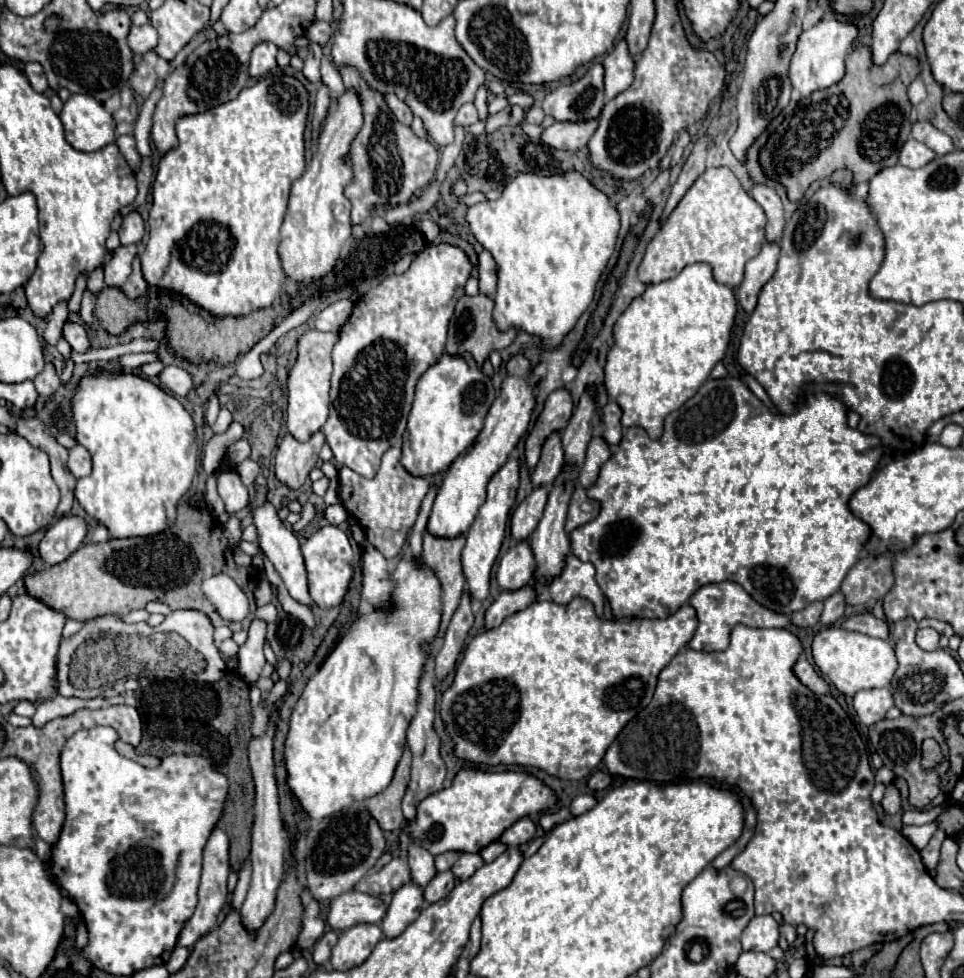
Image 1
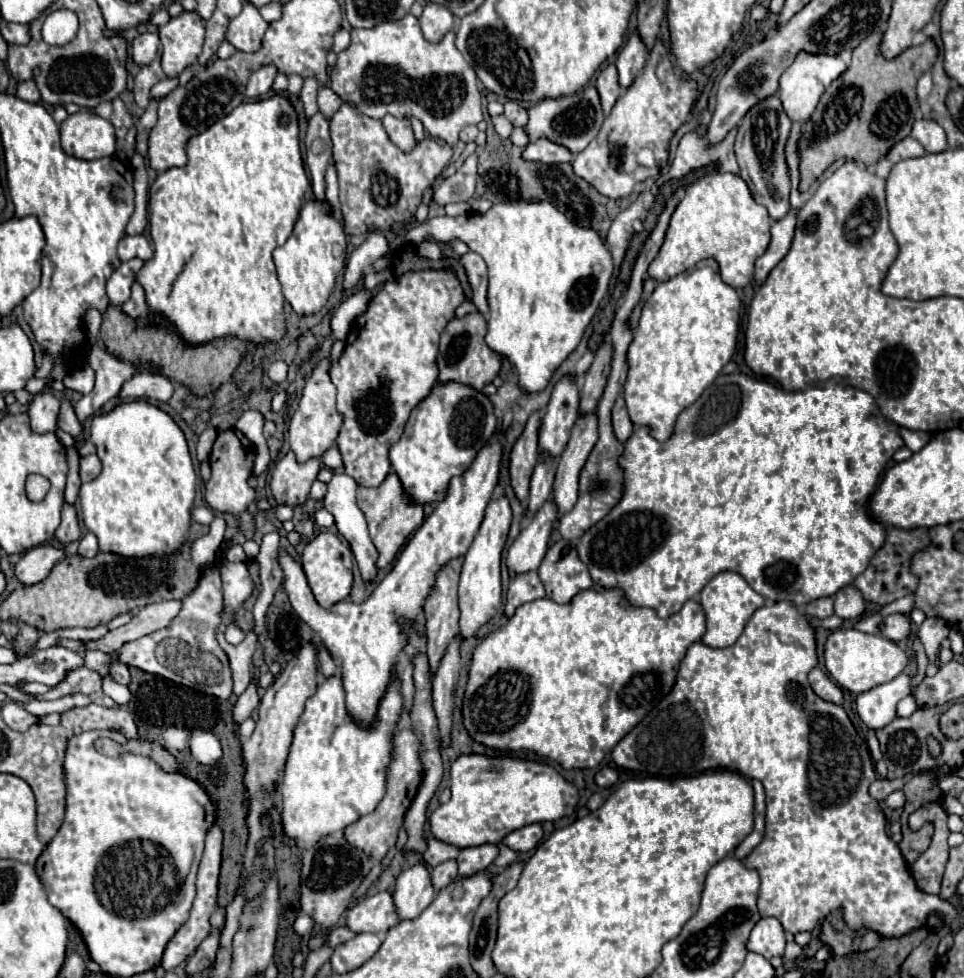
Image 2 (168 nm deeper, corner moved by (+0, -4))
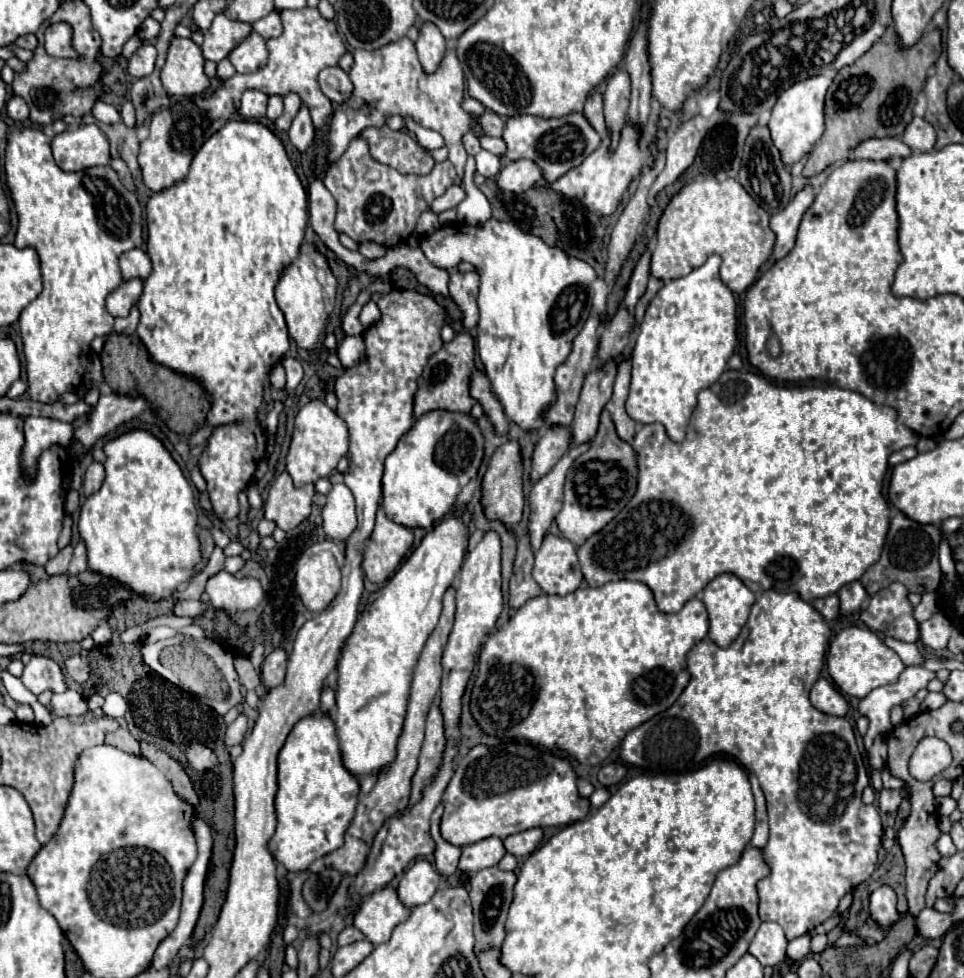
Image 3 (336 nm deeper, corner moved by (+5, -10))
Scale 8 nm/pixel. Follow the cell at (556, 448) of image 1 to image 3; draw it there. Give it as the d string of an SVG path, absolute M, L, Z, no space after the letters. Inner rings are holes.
M591 315L583 329L579 331L579 335L575 337L573 341L573 349L567 357L567 361L557 369L555 373L555 383L557 383L557 403L545 413L547 417L547 423L551 425L571 425L571 419L573 419L573 411L575 411L575 403L579 399L579 393L581 393L581 387L583 387L583 379L587 375L587 371L591 371L591 367L595 365L597 361L597 347L599 347L599 341L597 341L597 327L599 327L601 319L597 315Z

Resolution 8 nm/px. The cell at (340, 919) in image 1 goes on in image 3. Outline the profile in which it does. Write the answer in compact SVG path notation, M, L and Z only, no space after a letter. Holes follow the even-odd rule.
M383 887L361 903L361 909L353 917L353 925L365 933L373 945L379 945L389 941L393 927L407 917L409 909L401 903L397 891L393 887Z

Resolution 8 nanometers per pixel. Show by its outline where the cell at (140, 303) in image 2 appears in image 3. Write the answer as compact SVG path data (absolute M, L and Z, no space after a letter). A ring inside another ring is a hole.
M133 307L127 317L117 317L115 319L115 333L119 333L119 335L135 335L137 323L139 323L139 311L137 311L137 307Z

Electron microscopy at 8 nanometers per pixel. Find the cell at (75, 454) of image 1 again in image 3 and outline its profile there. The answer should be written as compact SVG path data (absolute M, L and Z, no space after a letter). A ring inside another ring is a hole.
M93 461L89 467L87 467L87 473L83 477L83 491L85 495L93 495L99 491L99 487L103 485L105 481L105 469L101 463Z

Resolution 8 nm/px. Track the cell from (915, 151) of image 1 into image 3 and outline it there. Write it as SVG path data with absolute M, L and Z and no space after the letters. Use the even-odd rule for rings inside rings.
M883 137L883 139L865 139L855 149L853 155L857 159L871 159L871 161L891 161L895 157L911 155L909 147L897 137Z

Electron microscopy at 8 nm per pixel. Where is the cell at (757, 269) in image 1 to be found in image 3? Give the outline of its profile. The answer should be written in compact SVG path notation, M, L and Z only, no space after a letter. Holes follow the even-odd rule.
M805 185L801 191L797 191L797 195L791 199L791 203L781 213L771 217L771 229L775 231L777 241L775 241L773 257L769 259L769 263L783 259L791 251L791 247L795 245L799 223L813 201L815 201L815 189L811 185Z

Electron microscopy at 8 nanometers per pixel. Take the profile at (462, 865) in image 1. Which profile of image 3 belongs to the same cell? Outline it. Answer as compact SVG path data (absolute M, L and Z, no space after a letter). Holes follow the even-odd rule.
M487 837L463 847L459 869L473 875L475 871L497 865L503 859L503 855L505 855L503 841L499 837Z

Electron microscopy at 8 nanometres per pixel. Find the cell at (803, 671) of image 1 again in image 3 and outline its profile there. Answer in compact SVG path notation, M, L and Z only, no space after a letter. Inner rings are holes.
M819 679L815 683L815 687L811 689L811 703L815 709L819 709L821 713L827 713L827 715L845 717L845 713L847 713L845 697L825 679Z

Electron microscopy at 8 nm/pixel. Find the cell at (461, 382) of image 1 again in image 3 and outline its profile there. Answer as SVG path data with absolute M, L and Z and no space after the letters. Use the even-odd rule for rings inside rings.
M429 411L401 437L397 449L385 459L385 473L381 481L381 505L385 515L407 529L429 529L435 521L443 519L457 503L459 491L477 475L483 459L483 437L477 423L465 413Z

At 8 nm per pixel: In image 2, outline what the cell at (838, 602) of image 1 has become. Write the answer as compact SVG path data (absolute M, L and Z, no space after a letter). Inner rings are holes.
M854 585L842 587L834 595L834 613L842 619L856 619L864 613L864 599Z

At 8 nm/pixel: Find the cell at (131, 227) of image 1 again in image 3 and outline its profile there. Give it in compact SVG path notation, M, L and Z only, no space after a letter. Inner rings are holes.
M131 249L121 255L119 259L123 279L147 279L151 275L151 259L145 251L141 249Z

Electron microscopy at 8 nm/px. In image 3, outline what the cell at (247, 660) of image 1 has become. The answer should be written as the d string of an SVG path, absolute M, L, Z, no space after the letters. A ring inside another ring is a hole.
M239 715L239 717L227 727L225 747L241 745L241 743L243 743L243 737L245 737L245 731L247 731L247 717L245 717L245 715Z

